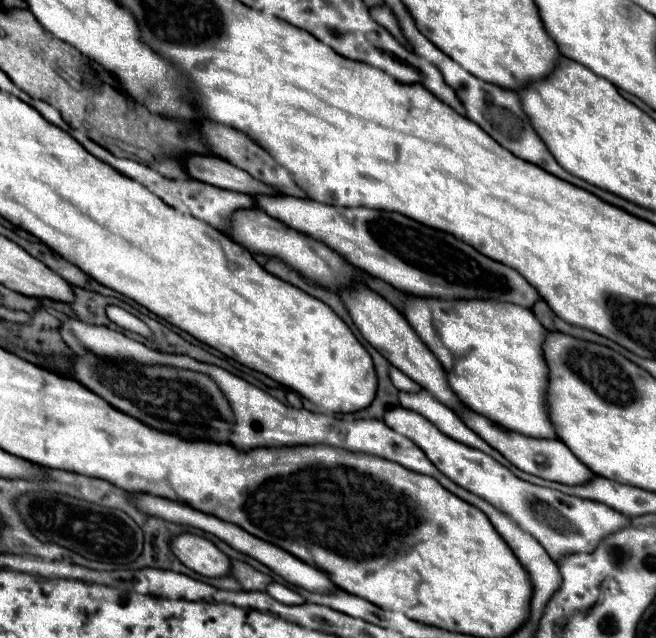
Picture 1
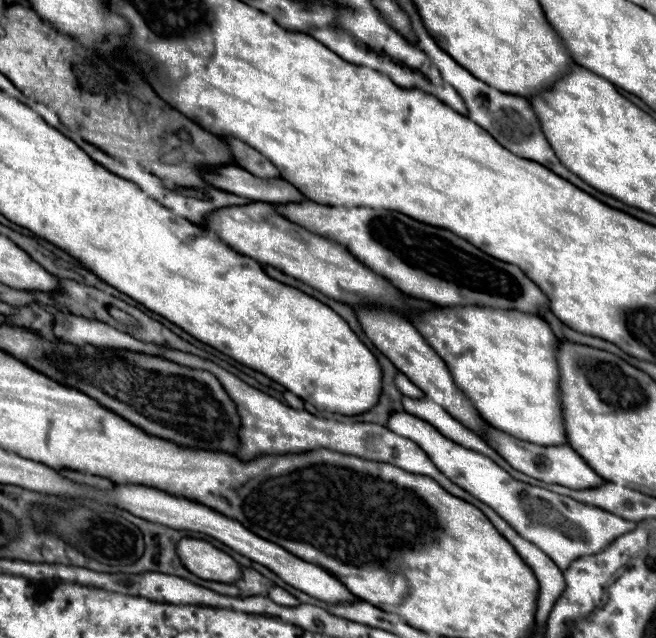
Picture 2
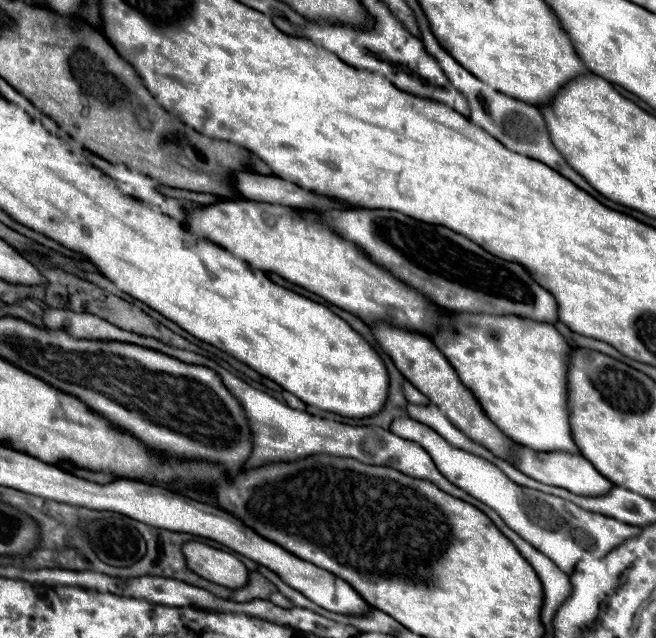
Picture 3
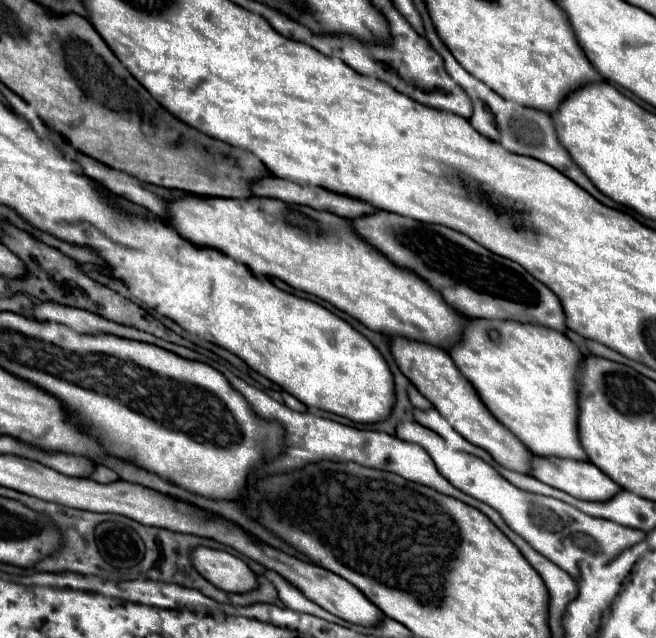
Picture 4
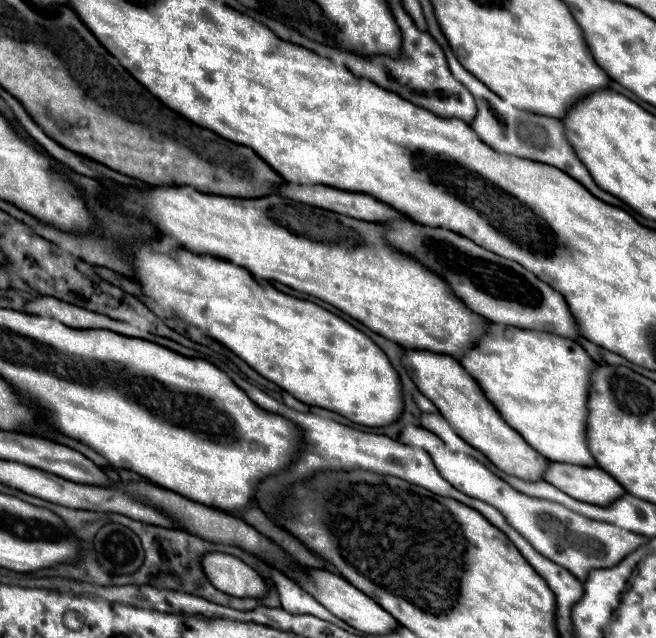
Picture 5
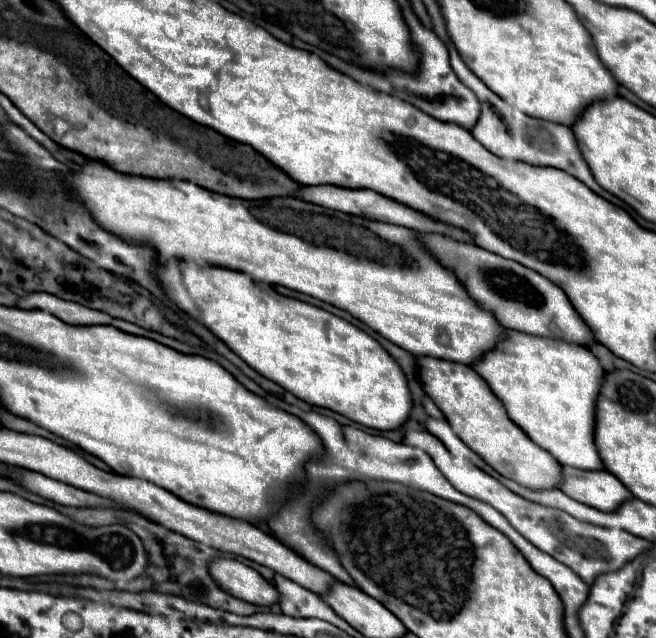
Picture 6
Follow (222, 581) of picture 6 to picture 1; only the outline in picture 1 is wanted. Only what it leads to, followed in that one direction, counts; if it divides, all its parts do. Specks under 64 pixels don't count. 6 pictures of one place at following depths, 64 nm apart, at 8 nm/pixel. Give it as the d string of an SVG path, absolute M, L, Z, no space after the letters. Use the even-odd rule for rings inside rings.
M178 534L170 540L170 548L184 566L202 576L226 576L230 570L230 558L214 542L198 534Z

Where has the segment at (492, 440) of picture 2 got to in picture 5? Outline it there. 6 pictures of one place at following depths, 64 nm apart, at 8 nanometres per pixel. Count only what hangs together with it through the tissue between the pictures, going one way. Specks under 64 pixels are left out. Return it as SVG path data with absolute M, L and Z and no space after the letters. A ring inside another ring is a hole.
M548 462L544 480L576 500L588 500L588 504L612 504L616 496L626 492L610 474L596 466Z

